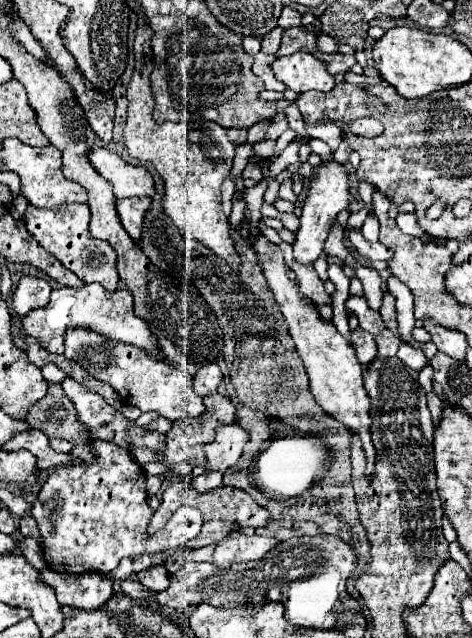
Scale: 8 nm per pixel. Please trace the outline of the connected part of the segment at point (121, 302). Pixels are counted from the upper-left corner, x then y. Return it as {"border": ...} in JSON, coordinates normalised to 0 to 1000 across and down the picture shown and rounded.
{"border":[[[184,445],[172,455],[155,451],[121,451],[108,458],[108,470],[91,483],[74,483],[57,489],[44,498],[49,520],[83,536],[83,542],[100,545],[108,555],[131,555],[136,552],[138,517],[150,511],[180,511],[201,517],[206,524],[252,533],[265,539],[282,539],[303,545],[324,561],[345,561],[341,549],[333,545],[328,527],[316,520],[311,508],[282,492],[282,464],[269,451],[252,455],[227,455],[214,445]]]}

